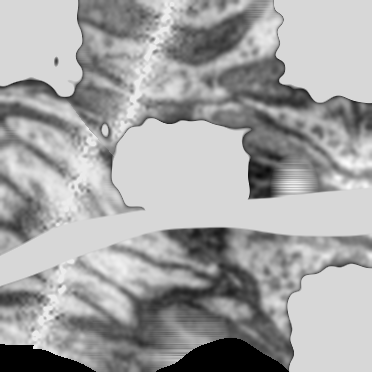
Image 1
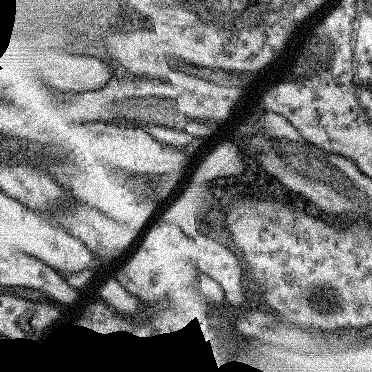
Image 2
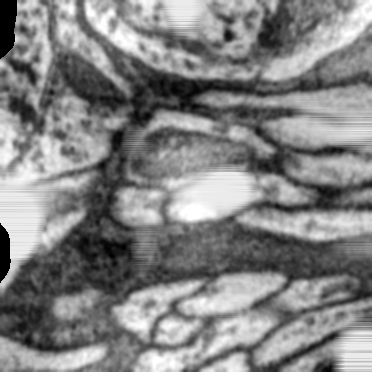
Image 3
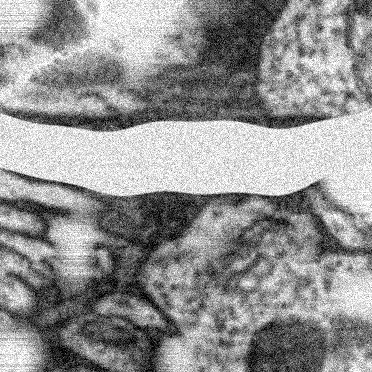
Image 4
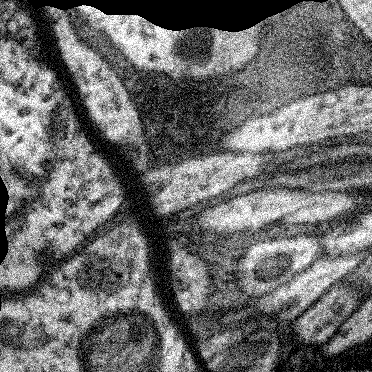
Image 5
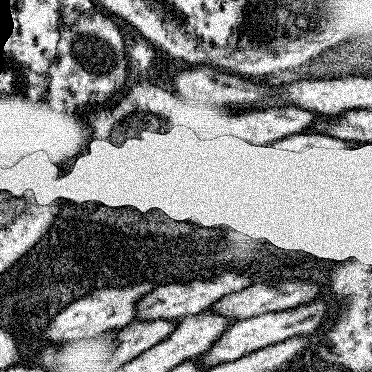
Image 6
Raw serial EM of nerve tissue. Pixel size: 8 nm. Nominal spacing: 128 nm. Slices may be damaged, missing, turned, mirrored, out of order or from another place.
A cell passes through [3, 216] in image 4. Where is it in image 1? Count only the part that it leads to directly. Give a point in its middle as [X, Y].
[57, 144]

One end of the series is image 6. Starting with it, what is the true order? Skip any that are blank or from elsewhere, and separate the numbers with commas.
6, 3, 2, 1, 5, 4

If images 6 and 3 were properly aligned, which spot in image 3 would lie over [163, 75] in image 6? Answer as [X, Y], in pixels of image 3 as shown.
[149, 92]

